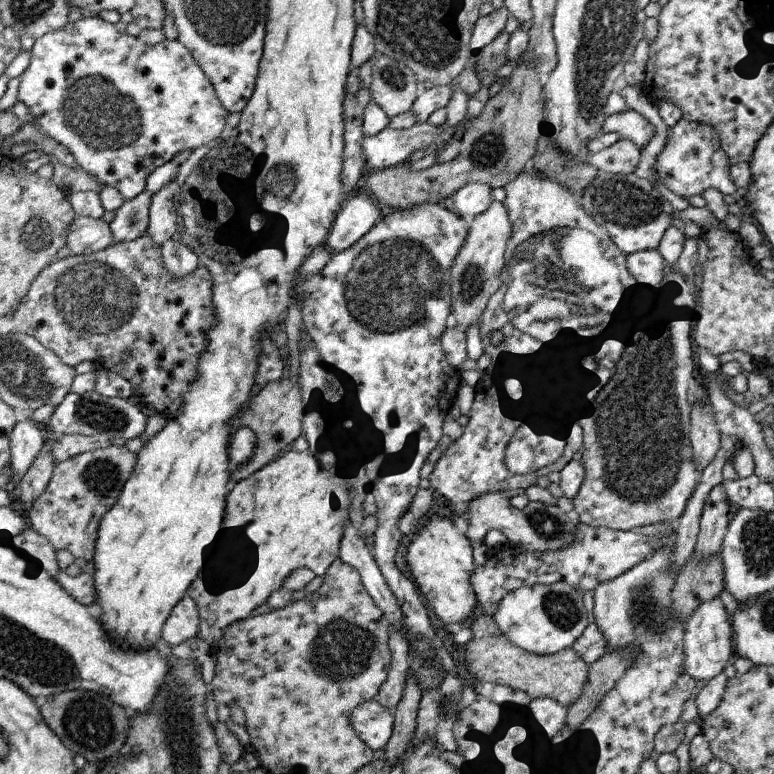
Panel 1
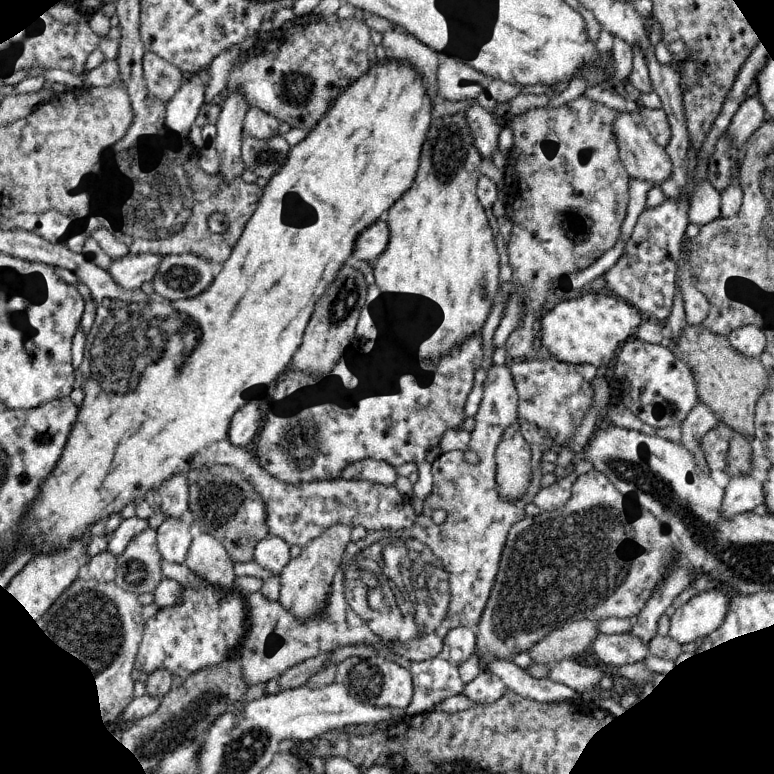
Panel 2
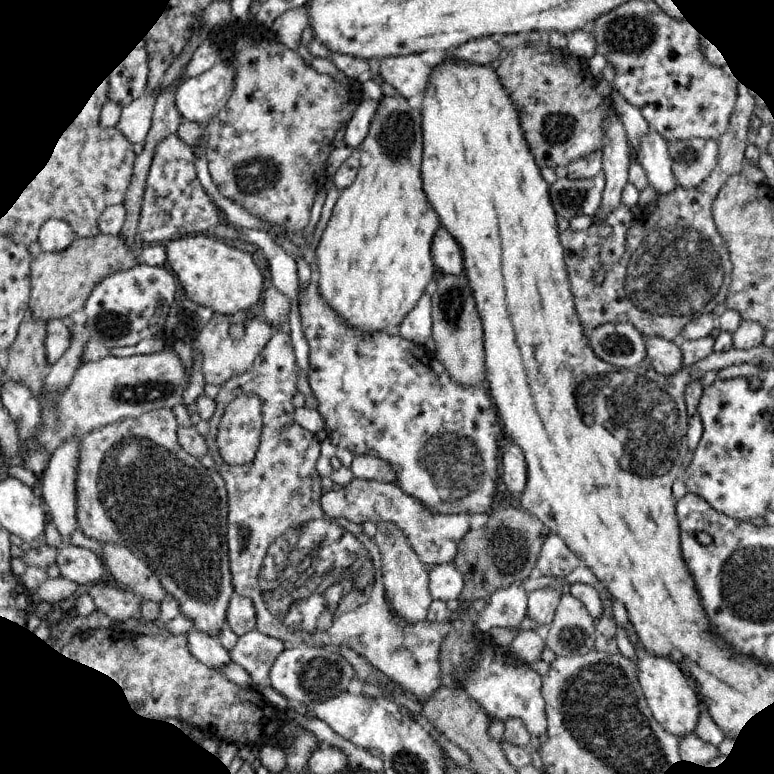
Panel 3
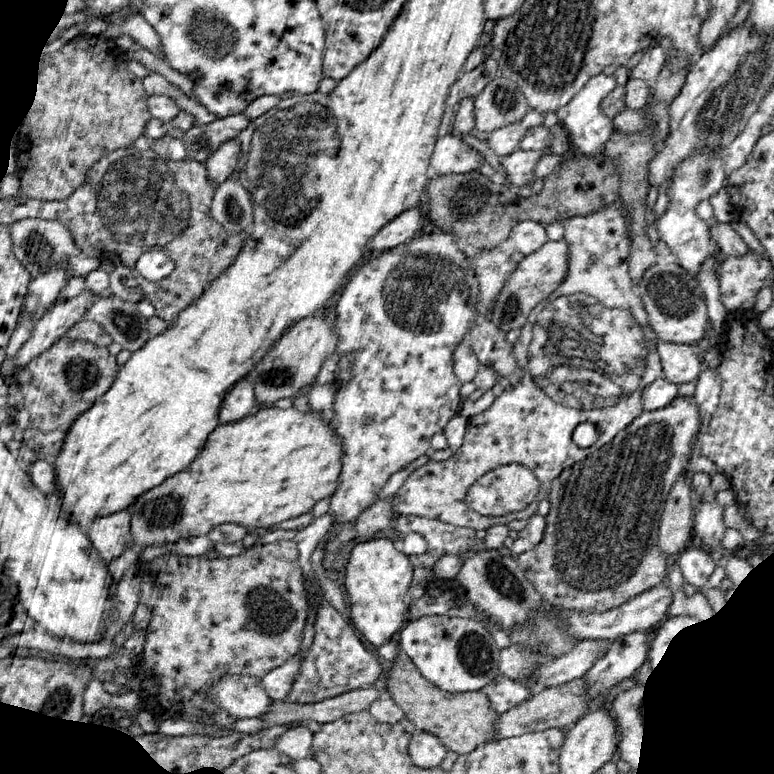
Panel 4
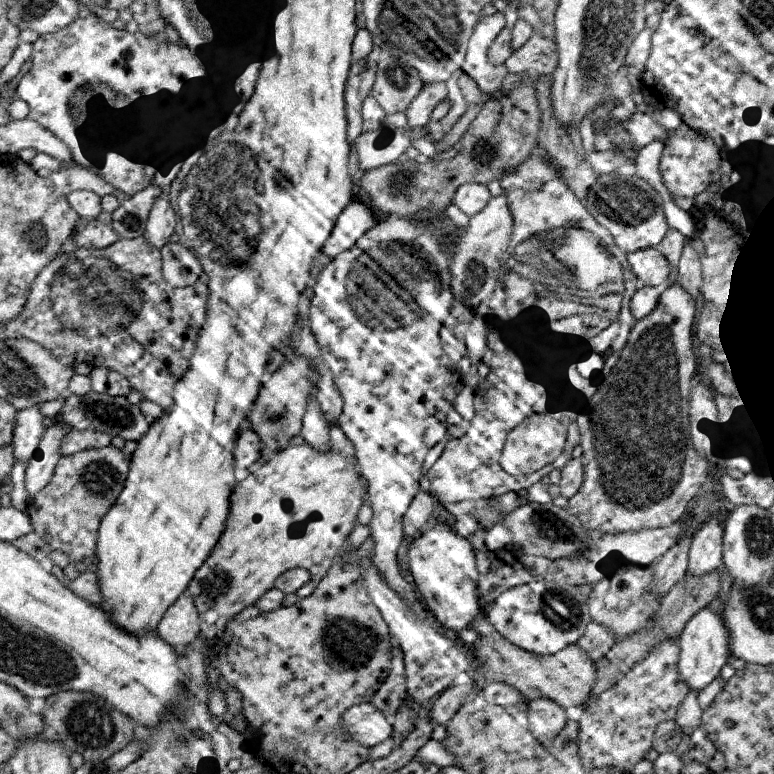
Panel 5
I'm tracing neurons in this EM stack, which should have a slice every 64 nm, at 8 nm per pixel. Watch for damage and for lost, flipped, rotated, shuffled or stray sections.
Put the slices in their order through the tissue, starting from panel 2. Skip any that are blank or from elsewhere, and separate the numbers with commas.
2, 3, 4, 5, 1

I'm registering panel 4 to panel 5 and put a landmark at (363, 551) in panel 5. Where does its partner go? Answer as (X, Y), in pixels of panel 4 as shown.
(309, 533)

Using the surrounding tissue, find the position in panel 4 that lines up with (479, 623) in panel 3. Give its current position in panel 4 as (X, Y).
(542, 187)

